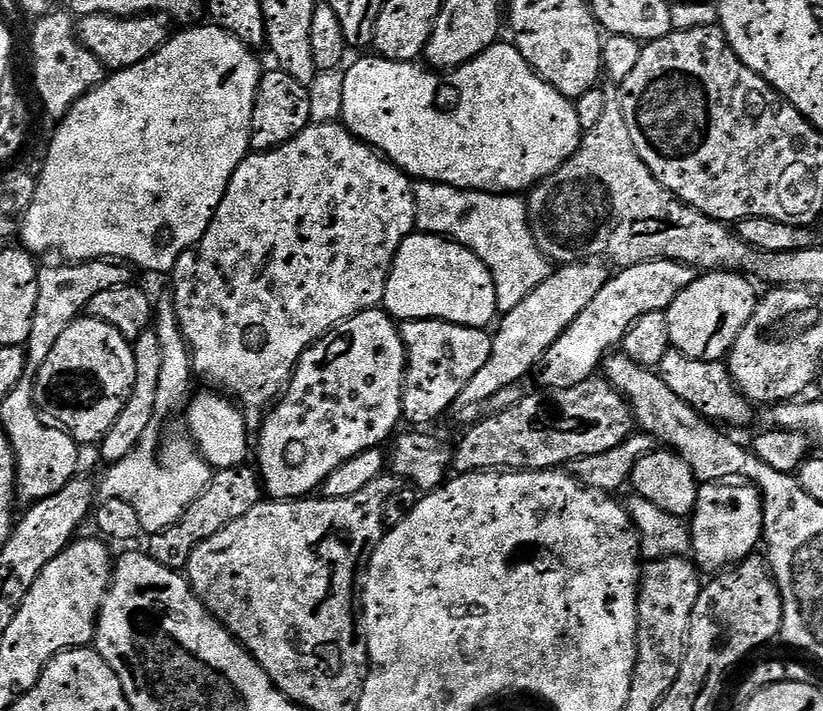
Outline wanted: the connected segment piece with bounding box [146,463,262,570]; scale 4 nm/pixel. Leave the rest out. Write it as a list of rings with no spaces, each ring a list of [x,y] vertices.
[[[243,463],[233,468],[213,471],[212,481],[206,486],[206,490],[202,490],[202,494],[198,494],[198,498],[194,498],[194,502],[190,502],[182,518],[178,518],[174,526],[166,526],[166,530],[153,532],[147,537],[147,555],[154,557],[158,563],[167,568],[187,569],[190,554],[194,554],[198,545],[206,542],[206,538],[214,538],[214,534],[230,526],[230,522],[250,514],[250,510],[254,510],[254,506],[261,503],[261,500],[260,473],[255,467]]]

